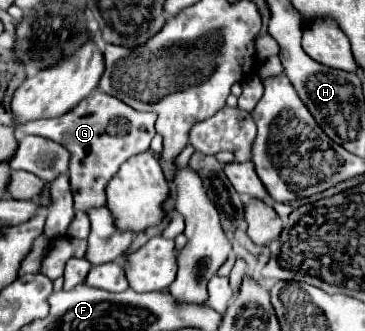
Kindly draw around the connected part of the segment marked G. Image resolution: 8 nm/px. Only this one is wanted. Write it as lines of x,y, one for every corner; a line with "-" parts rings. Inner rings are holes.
93,92
71,112
49,118
49,120
33,120
19,126
25,134
37,134
49,140
63,144
71,152
69,180
73,190
75,208
87,212
89,208
105,204
105,186
115,176
117,168
135,154
149,150
149,144
155,136
155,112
137,112
123,104
121,100
107,96
103,92
-
117,122
117,134
107,134
107,128

